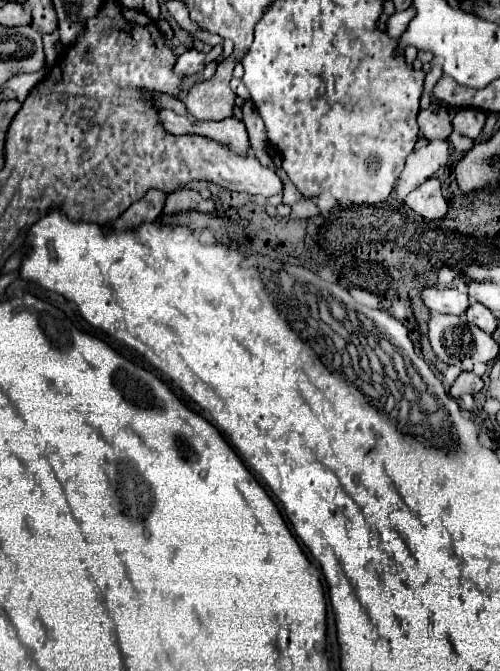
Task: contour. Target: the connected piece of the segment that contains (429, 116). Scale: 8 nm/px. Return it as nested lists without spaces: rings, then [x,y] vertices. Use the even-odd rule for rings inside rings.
[[[434,100],[426,110],[420,110],[418,124],[420,124],[420,134],[424,138],[428,138],[428,140],[436,140],[436,138],[446,140],[452,132],[448,106]]]

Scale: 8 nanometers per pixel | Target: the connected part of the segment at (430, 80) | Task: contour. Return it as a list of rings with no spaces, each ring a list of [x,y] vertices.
[[[434,60],[432,62],[434,68],[426,74],[426,82],[424,82],[424,94],[422,94],[422,100],[432,100],[432,88],[436,86],[436,82],[442,78],[442,68],[440,68],[440,62]]]

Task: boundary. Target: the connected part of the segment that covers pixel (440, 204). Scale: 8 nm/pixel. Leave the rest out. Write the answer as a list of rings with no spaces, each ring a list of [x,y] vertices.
[[[428,178],[424,184],[420,184],[416,190],[412,190],[404,202],[420,216],[428,220],[442,218],[448,210],[448,202],[442,196],[440,180],[438,178]]]

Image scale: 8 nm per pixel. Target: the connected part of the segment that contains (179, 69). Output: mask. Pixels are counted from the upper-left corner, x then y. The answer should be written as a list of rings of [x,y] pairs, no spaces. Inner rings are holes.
[[[194,48],[186,50],[182,56],[178,56],[176,64],[174,64],[174,74],[176,76],[182,76],[182,78],[188,78],[188,76],[194,76],[194,74],[200,74],[204,70],[204,66],[218,58],[220,56],[220,48],[214,48],[210,54],[202,54]]]

